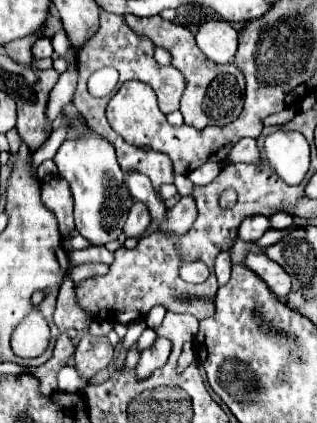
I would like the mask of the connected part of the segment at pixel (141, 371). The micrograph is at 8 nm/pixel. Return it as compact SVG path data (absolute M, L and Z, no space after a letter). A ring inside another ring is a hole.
M157 337L155 345L141 353L141 359L135 369L137 379L147 379L151 375L151 371L163 367L169 359L169 353L171 353L171 341L165 337Z

